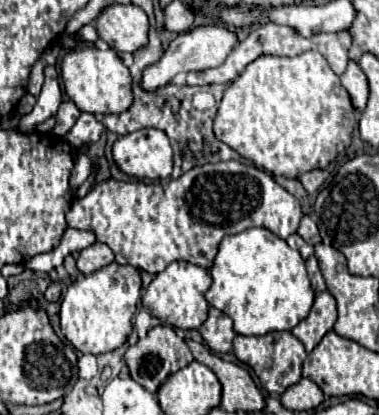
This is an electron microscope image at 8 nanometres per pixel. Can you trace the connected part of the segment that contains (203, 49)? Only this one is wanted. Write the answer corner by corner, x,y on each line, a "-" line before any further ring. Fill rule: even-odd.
213,24
213,26
199,26
187,34
179,34
169,50
165,52
165,56
157,62
151,64
143,70
143,78
141,78
141,88
145,92
157,92
159,88
167,86
179,72
201,72
207,68
215,68
219,64
225,62
225,58
229,56
229,52
235,48
237,38
233,32
229,32
225,26
221,24

